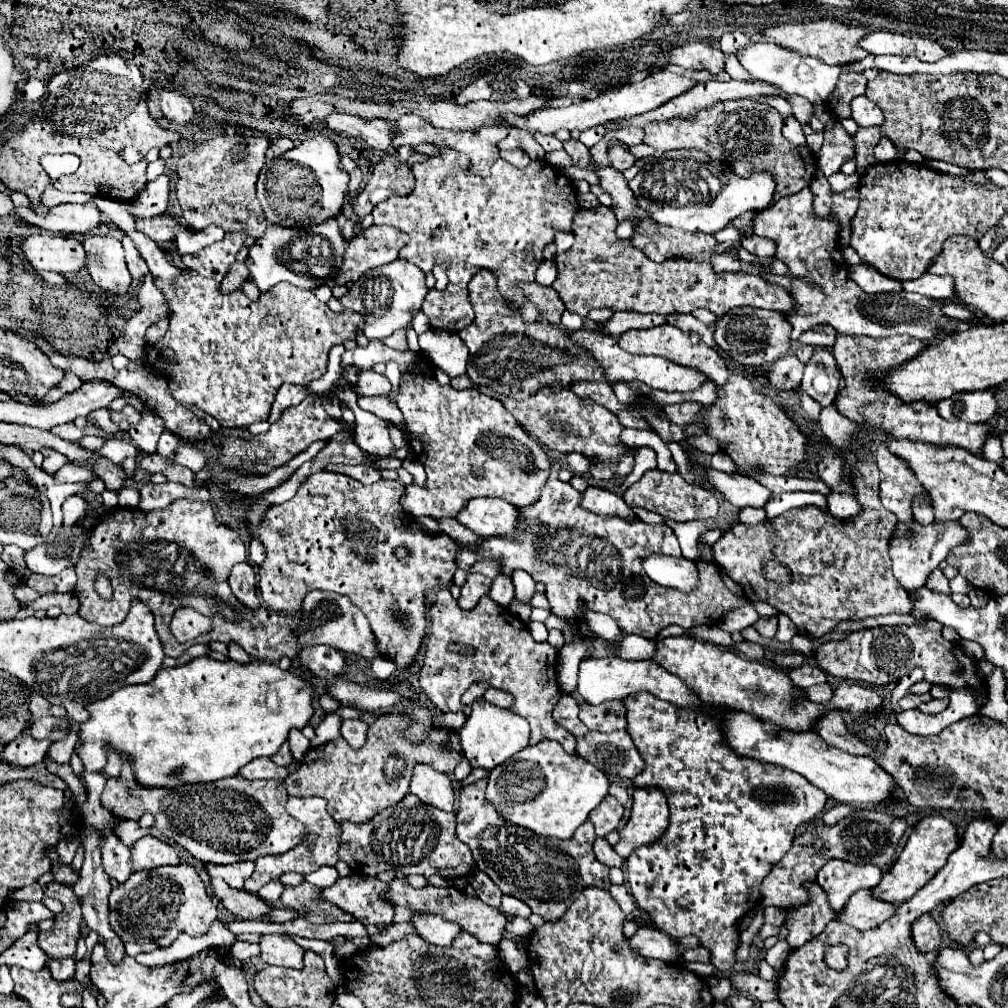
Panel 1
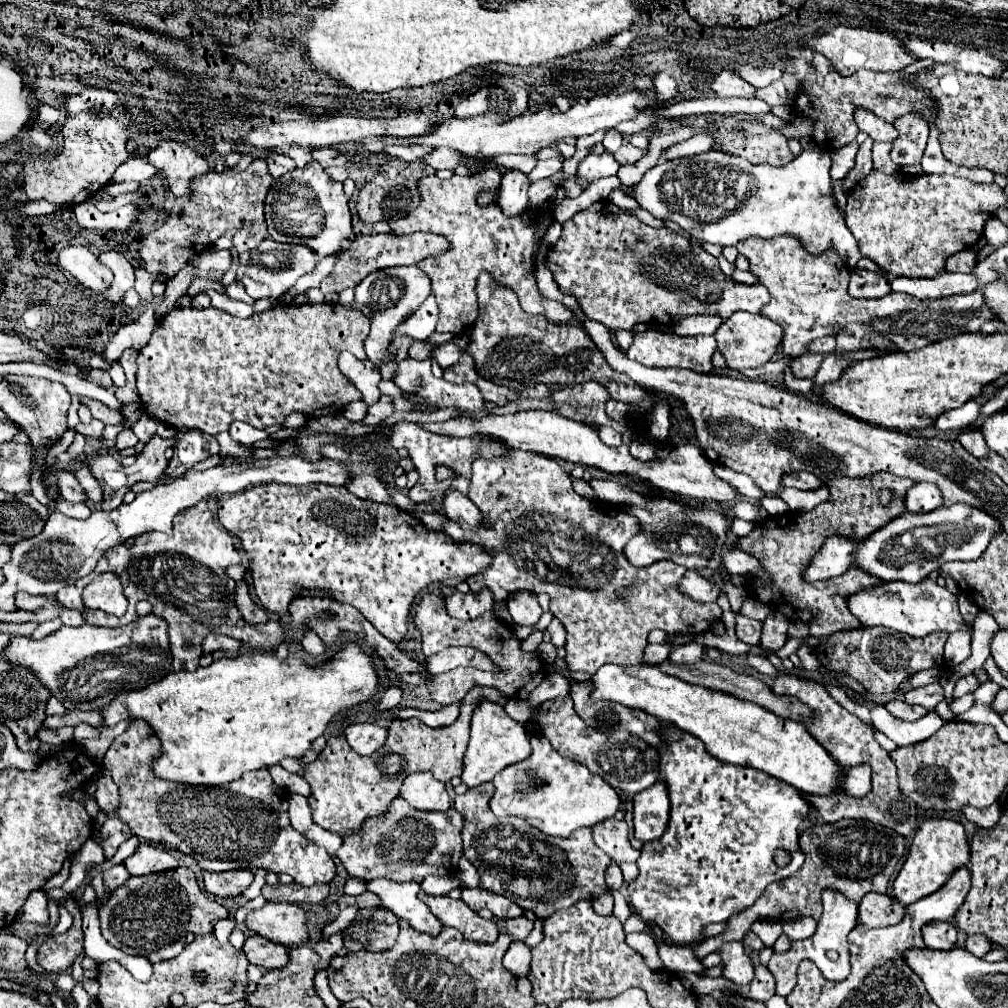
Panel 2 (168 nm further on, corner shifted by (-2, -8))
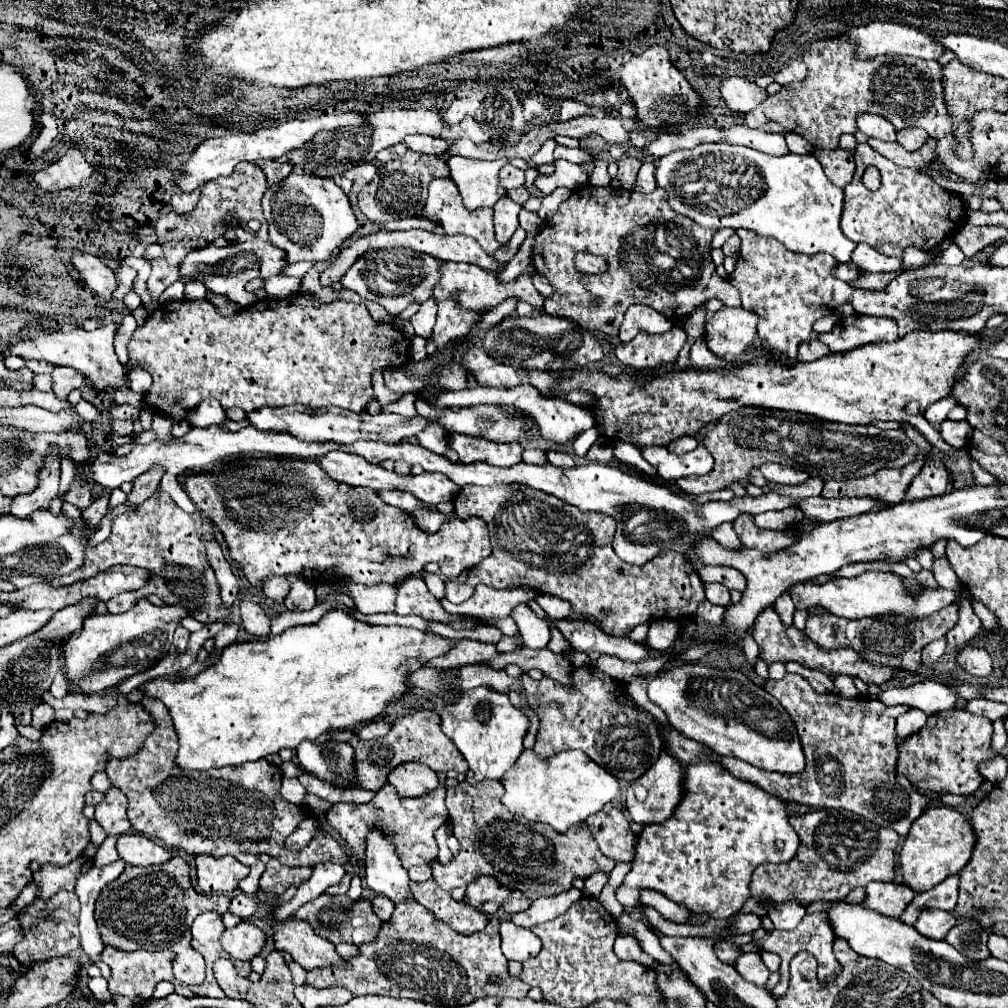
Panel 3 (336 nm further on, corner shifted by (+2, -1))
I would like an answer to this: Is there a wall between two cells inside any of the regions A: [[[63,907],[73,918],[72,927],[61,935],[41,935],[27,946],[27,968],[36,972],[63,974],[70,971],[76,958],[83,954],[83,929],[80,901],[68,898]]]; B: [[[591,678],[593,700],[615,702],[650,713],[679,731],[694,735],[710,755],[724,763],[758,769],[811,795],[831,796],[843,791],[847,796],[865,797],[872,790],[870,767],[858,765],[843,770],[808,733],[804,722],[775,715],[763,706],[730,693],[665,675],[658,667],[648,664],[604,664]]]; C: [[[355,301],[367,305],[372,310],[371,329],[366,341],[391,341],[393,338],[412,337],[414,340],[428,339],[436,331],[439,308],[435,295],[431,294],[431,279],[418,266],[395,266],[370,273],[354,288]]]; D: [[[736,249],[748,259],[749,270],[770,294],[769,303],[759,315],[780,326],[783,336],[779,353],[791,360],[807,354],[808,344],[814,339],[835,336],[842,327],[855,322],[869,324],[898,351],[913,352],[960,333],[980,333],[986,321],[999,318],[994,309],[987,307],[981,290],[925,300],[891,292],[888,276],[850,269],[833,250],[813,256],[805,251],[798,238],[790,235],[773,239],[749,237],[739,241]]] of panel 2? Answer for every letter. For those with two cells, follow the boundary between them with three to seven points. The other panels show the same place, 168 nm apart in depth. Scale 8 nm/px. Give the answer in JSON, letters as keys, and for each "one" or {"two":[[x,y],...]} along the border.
{"A":{"two":[[49,936],[35,950],[35,961],[42,970]]},"B":"one","C":{"two":[[430,293],[392,332],[393,337]]},"D":{"two":[[850,269],[847,292],[855,298],[872,299],[891,292]]}}

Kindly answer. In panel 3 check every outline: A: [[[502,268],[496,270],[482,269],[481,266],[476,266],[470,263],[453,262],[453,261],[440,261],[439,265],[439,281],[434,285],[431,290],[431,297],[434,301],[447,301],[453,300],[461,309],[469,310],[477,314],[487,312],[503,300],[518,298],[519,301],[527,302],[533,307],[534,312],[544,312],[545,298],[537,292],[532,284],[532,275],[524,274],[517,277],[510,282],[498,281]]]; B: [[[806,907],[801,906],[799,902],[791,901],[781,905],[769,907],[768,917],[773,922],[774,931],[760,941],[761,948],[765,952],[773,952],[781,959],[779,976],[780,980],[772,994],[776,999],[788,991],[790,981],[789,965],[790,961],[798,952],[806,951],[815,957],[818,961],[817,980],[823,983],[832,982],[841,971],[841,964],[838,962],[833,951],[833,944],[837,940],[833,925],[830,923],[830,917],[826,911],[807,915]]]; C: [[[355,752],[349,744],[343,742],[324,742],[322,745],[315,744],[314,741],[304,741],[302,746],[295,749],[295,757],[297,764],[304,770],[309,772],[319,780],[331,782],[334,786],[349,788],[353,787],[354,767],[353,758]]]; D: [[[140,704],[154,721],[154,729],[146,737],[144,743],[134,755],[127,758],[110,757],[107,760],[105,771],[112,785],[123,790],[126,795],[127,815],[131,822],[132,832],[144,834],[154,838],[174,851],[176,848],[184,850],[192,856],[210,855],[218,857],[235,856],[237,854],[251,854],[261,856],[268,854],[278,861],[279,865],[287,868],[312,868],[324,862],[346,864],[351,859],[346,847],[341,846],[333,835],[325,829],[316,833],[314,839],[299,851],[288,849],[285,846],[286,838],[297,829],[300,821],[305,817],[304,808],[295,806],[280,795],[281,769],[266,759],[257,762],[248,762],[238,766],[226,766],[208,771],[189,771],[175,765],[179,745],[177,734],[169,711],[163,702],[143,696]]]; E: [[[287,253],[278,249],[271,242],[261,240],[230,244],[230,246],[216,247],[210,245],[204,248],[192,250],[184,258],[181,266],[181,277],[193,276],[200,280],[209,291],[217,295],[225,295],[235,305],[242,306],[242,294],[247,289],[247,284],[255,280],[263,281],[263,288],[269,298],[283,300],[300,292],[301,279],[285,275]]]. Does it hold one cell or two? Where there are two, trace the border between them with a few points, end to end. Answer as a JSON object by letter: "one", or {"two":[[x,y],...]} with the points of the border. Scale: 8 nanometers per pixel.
{"A":"one","B":{"two":[[806,914],[792,929],[774,929]]},"C":"one","D":"one","E":"one"}

